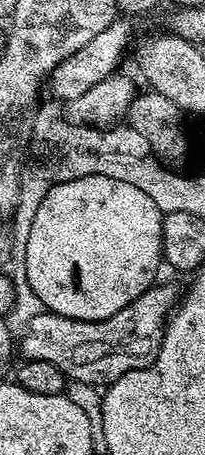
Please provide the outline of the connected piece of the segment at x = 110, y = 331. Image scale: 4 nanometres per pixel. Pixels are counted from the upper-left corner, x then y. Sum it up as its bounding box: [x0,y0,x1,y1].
[19,284,178,388]

